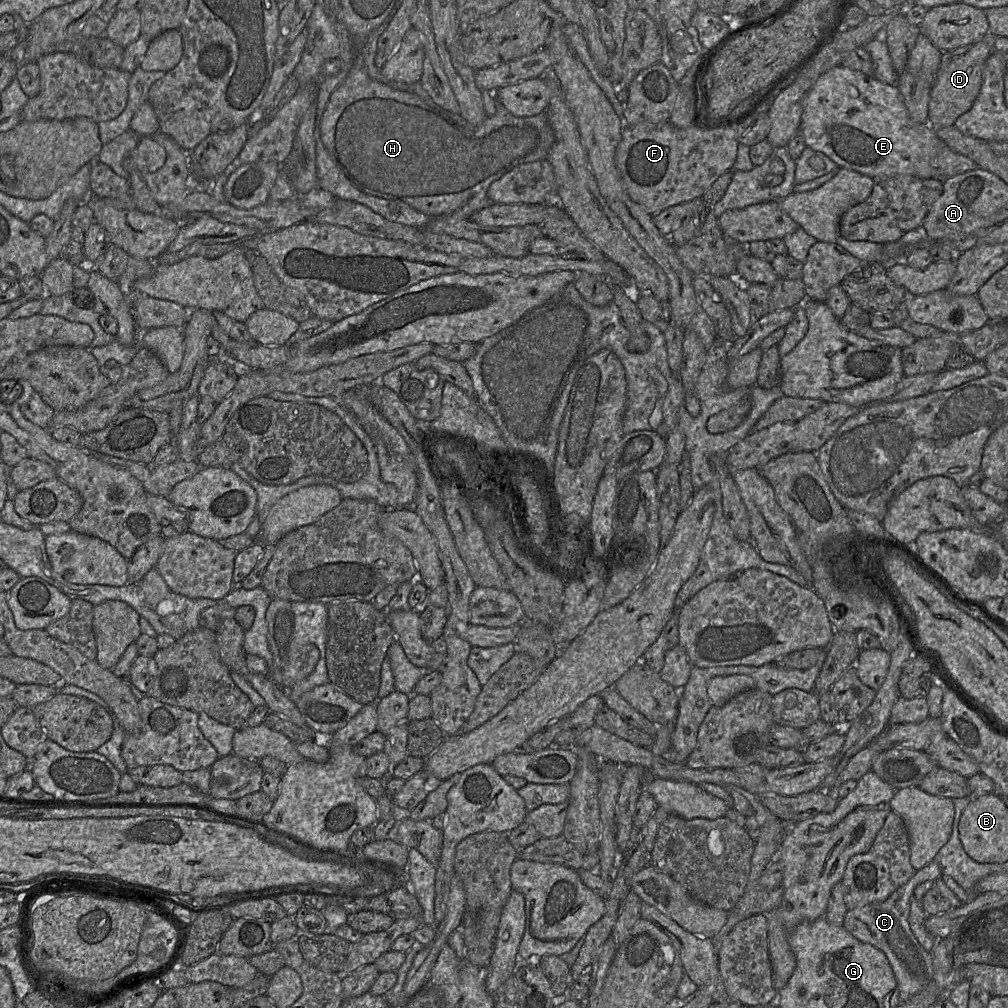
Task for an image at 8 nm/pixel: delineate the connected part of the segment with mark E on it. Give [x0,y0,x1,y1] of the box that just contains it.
[799,65,943,179]

